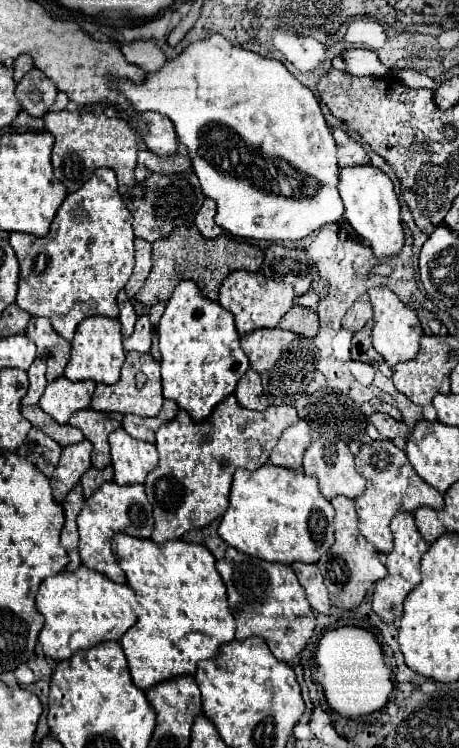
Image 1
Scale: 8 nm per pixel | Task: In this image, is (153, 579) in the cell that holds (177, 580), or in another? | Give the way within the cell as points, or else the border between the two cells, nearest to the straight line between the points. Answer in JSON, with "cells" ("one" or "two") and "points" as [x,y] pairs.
{"cells":"one","points":[[165,579]]}

